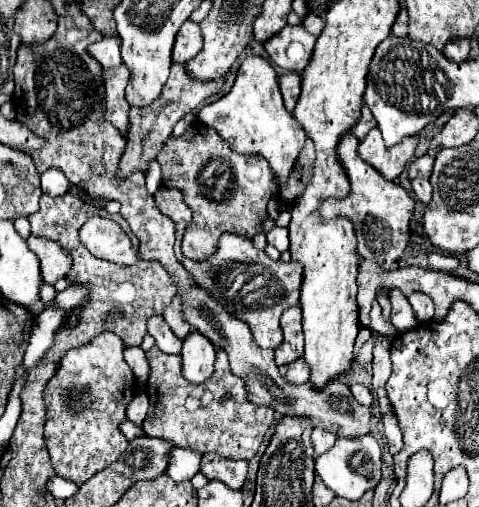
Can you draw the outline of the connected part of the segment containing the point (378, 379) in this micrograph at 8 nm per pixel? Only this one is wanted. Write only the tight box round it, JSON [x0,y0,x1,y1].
[372,339,392,415]

